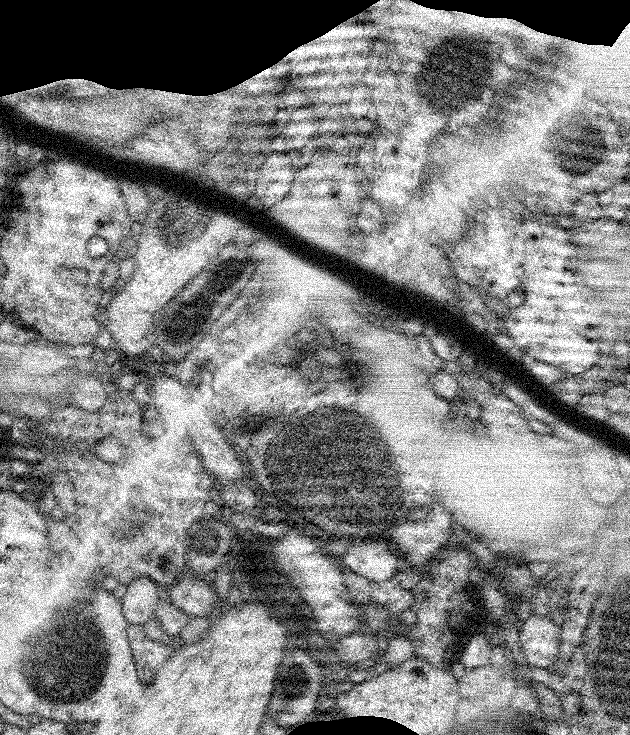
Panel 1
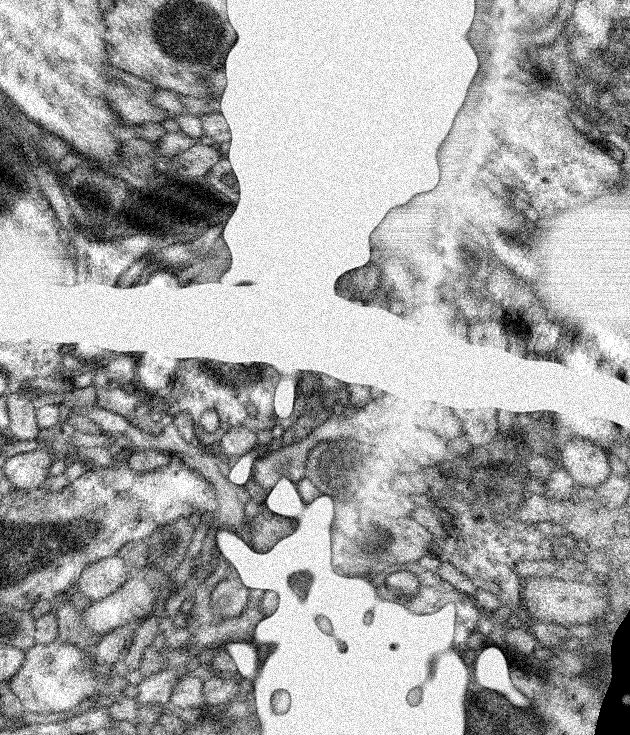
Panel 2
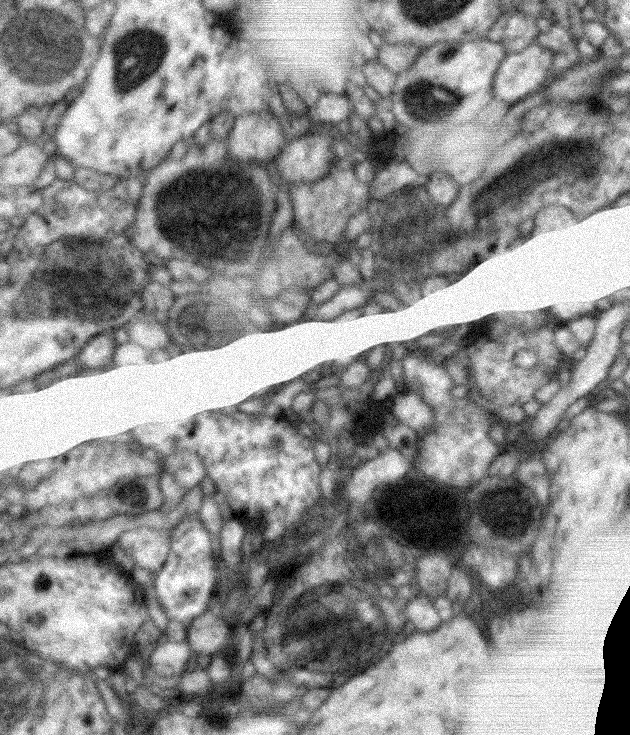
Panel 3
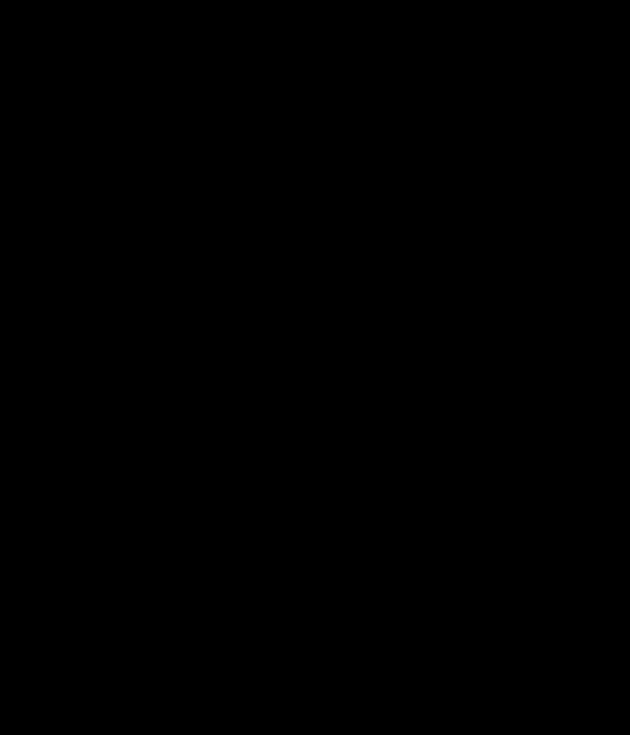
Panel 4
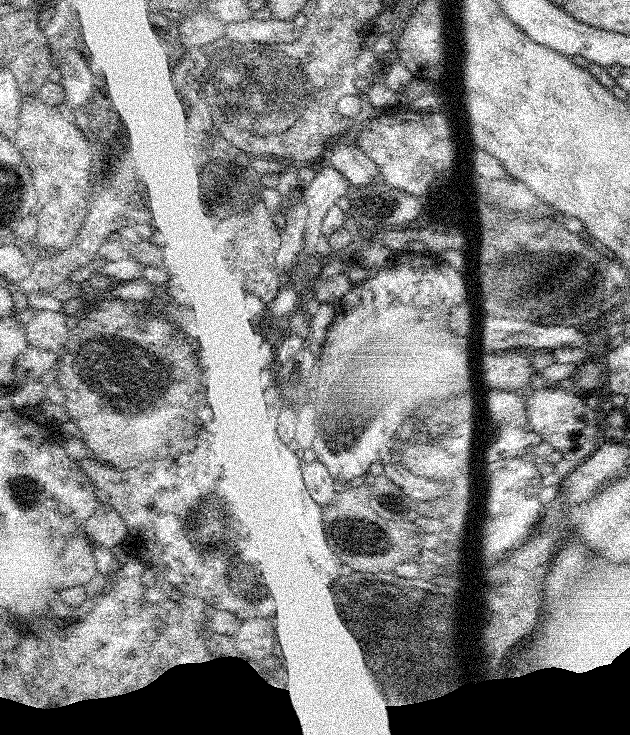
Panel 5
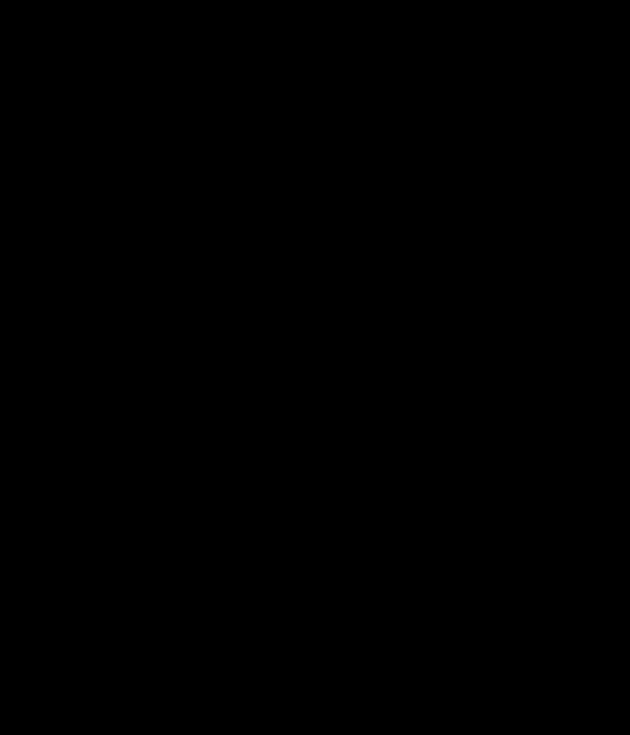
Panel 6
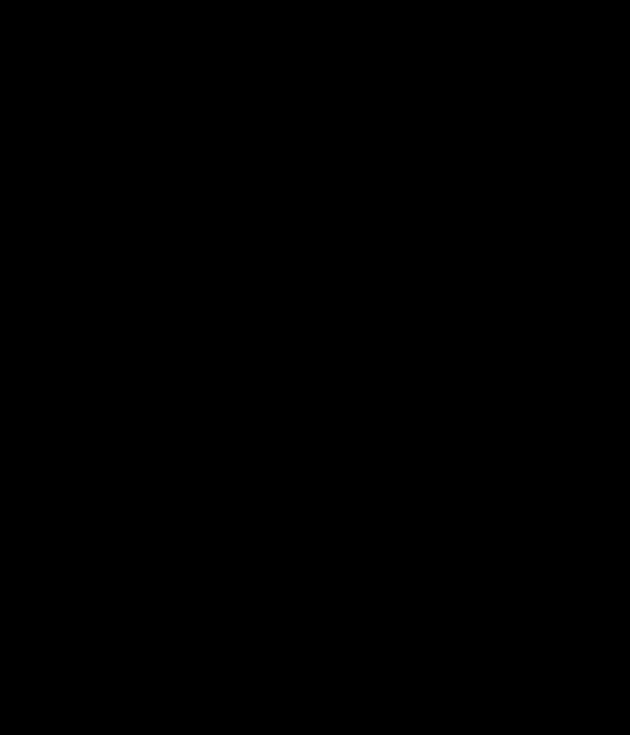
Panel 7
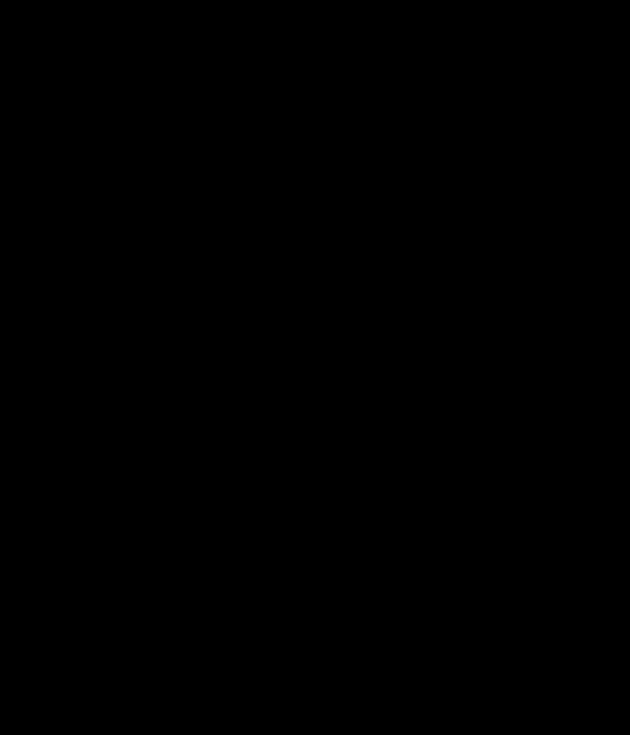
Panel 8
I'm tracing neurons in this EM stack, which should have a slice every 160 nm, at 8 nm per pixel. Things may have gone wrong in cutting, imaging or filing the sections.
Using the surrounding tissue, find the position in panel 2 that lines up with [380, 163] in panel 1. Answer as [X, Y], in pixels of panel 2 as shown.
[541, 558]

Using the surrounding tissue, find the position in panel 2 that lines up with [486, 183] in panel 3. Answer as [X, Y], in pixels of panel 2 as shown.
[71, 553]

